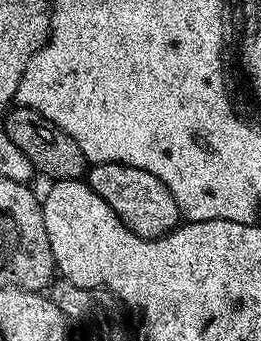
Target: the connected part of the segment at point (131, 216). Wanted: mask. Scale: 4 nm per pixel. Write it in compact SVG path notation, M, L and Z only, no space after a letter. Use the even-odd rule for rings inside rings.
M96 164L87 171L84 179L92 190L96 190L96 194L100 194L100 198L104 198L104 202L108 202L108 206L112 206L112 210L116 210L118 219L145 240L157 240L179 227L176 198L172 198L168 186L160 182L156 174L148 174L148 170L127 164Z

